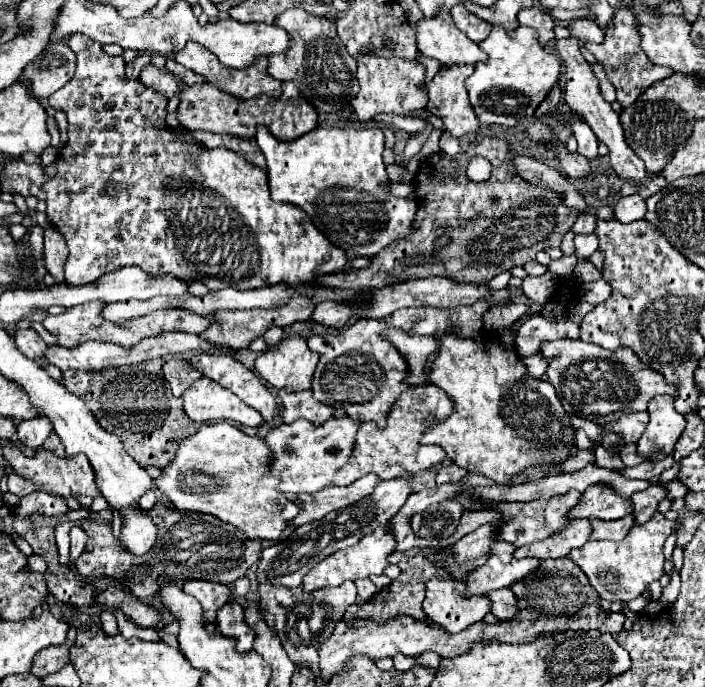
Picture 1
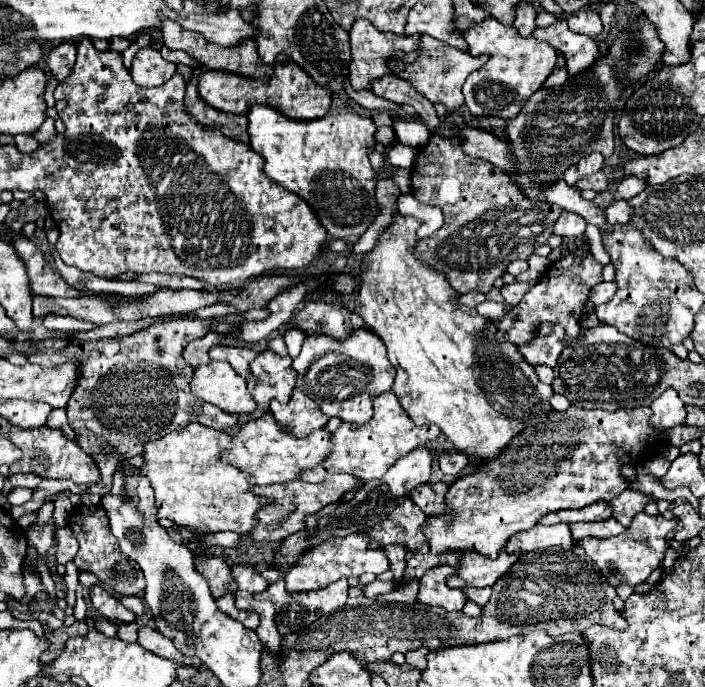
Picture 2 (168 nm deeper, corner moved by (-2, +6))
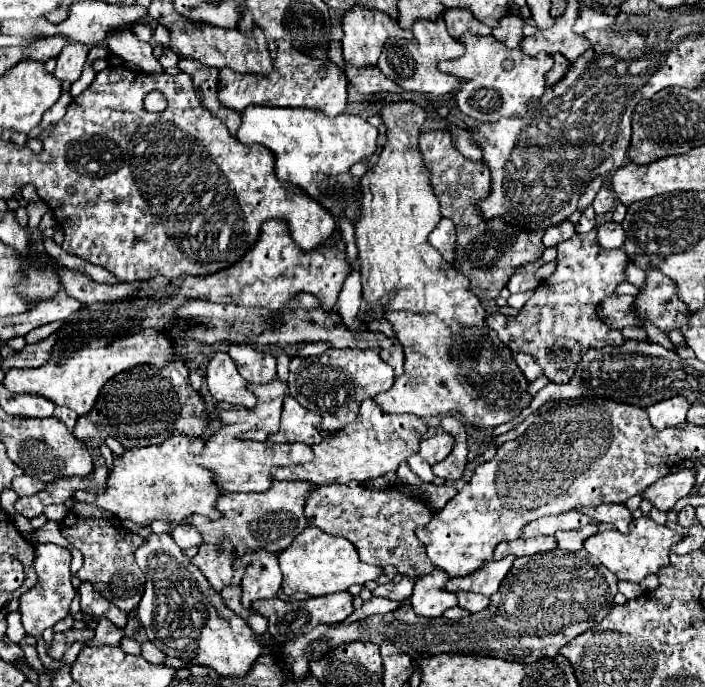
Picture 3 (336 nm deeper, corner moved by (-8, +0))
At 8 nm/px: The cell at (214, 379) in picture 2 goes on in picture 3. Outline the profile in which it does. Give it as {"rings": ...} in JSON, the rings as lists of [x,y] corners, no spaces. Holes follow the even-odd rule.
{"rings":[[[217,351],[211,357],[205,371],[205,379],[211,395],[217,401],[243,407],[253,407],[257,401],[255,395],[247,389],[247,381],[239,375],[237,363],[225,351]]]}

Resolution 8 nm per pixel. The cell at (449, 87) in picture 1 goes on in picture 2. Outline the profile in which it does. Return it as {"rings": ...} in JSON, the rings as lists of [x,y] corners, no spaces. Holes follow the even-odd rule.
{"rings":[[[421,37],[421,49],[413,53],[395,53],[391,57],[391,69],[397,77],[409,81],[417,93],[425,95],[431,103],[443,103],[449,111],[455,111],[465,105],[463,101],[463,81],[465,77],[473,71],[485,65],[485,59],[481,57],[471,57],[467,51],[459,51],[447,43],[441,43],[433,37]]]}

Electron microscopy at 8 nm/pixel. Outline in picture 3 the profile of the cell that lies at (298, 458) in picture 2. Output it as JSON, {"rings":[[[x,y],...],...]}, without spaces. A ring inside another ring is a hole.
{"rings":[[[225,425],[221,427],[211,439],[205,441],[205,447],[199,455],[199,465],[213,471],[215,485],[221,491],[229,493],[261,493],[271,487],[271,469],[273,467],[289,467],[291,463],[307,463],[313,459],[313,451],[305,443],[259,443],[259,441],[247,441],[247,439],[235,439],[235,433],[241,433],[245,429],[239,429],[237,425]]]}

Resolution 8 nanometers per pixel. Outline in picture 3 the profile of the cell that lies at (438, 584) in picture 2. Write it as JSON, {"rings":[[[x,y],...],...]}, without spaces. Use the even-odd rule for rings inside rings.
{"rings":[[[433,569],[429,575],[417,579],[411,595],[411,607],[419,617],[441,617],[445,609],[457,605],[457,597],[445,591],[447,579],[447,573],[441,569]]]}

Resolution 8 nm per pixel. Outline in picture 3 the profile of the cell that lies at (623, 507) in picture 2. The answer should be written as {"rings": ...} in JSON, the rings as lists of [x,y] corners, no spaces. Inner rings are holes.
{"rings":[[[599,505],[599,507],[579,507],[579,513],[591,515],[599,523],[611,523],[619,533],[629,531],[631,511],[625,505]]]}

